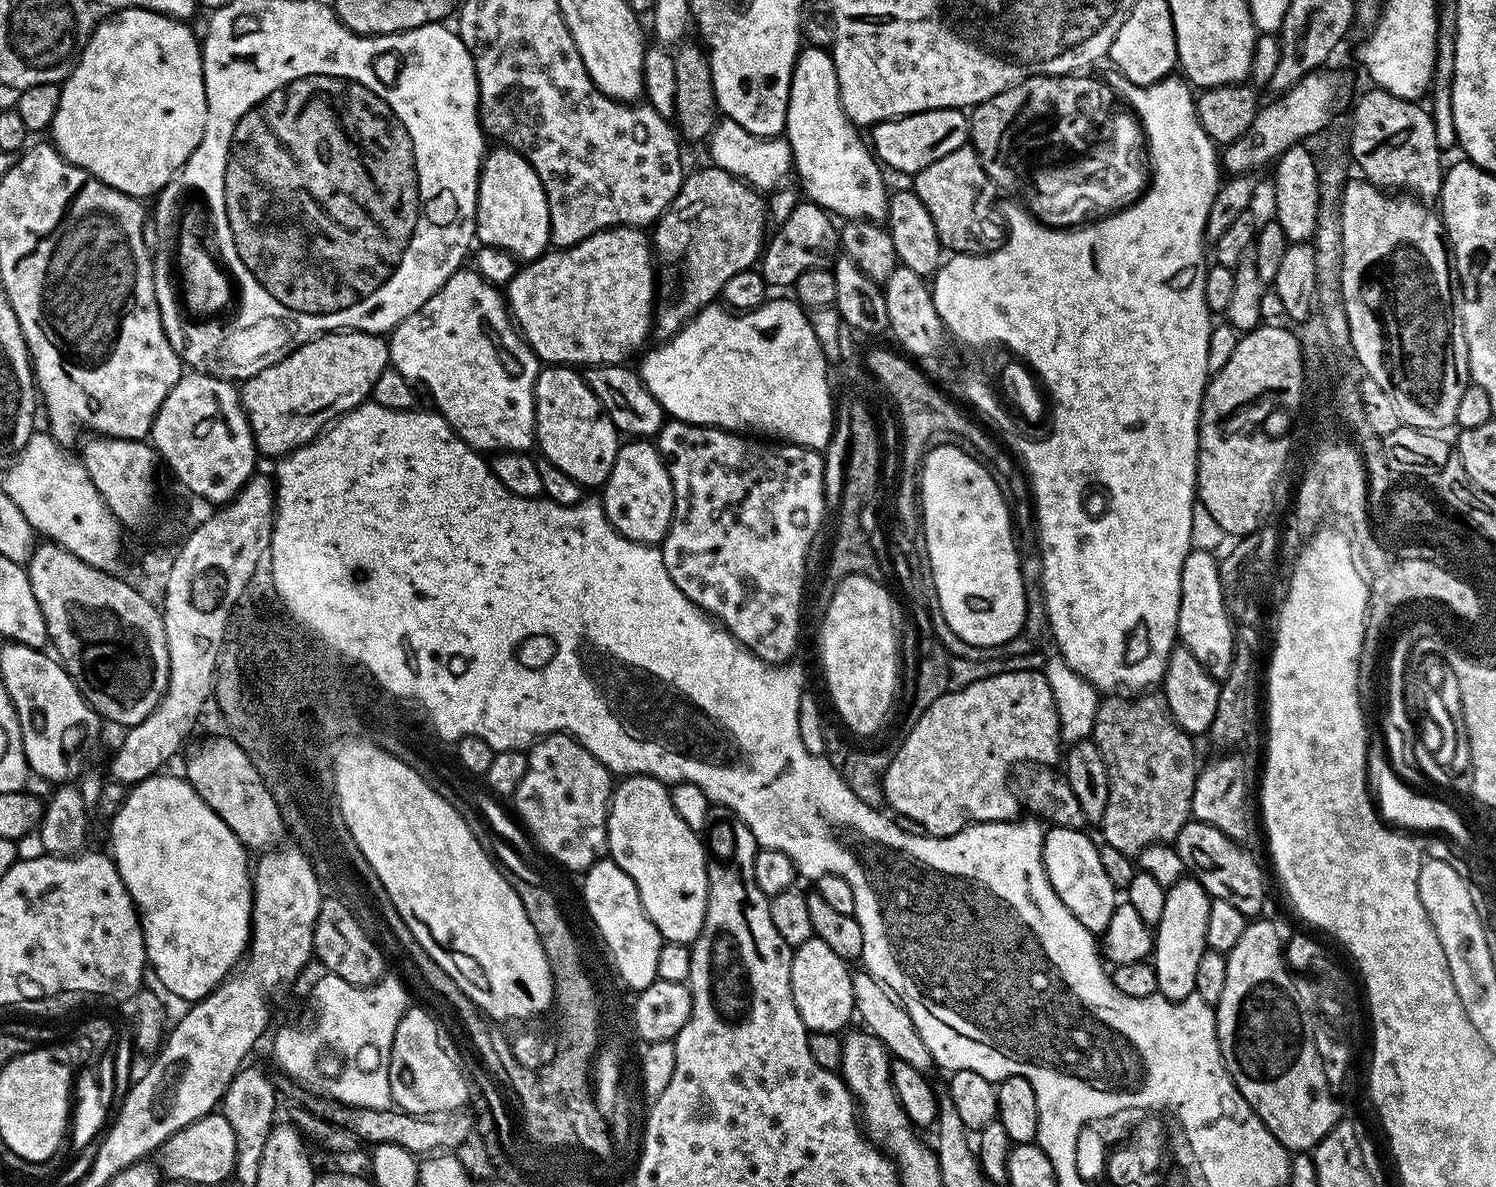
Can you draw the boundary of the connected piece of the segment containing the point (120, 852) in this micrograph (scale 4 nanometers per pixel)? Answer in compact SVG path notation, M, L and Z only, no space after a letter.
M157 774L146 778L141 784L133 784L127 789L127 796L118 809L116 815L110 820L112 825L112 849L110 855L116 863L118 874L126 886L126 890L132 895L136 903L139 915L142 917L144 930L144 949L148 952L148 964L156 971L160 984L172 996L180 1000L195 1002L205 1000L218 985L223 984L226 977L241 963L246 949L250 943L250 925L252 922L252 876L250 875L249 853L246 851L240 839L222 822L222 818L193 790L187 779L179 775Z

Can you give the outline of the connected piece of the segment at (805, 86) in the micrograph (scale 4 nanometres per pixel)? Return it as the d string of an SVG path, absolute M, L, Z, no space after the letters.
M805 47L799 53L793 68L792 85L789 88L789 102L786 110L786 126L783 135L792 148L792 162L795 175L800 175L800 184L809 201L820 204L833 217L849 220L883 221L888 214L890 188L884 185L885 173L874 155L873 149L864 145L859 136L857 125L852 123L842 106L838 90L838 74L834 70L831 51L823 48Z

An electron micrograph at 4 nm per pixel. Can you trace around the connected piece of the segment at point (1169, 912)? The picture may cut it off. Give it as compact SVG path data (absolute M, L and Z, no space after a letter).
M1181 878L1174 887L1167 889L1161 920L1154 925L1154 967L1156 970L1156 990L1168 1000L1185 1000L1196 991L1194 978L1198 971L1198 961L1208 948L1206 942L1206 918L1210 918L1212 900L1208 891L1195 878Z

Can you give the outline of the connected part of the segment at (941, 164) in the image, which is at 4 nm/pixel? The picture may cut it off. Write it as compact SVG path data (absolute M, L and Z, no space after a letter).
M970 144L959 147L953 154L948 154L945 158L940 158L937 162L930 162L930 166L926 166L923 170L915 173L914 191L918 194L918 198L922 198L922 202L926 206L926 210L930 210L930 218L934 218L934 226L938 230L938 238L941 245L945 249L949 248L949 253L952 254L983 254L985 252L997 252L999 248L1005 247L1006 244L1006 224L1002 219L1001 213L998 211L998 204L996 208L996 195L998 195L998 189L996 183L991 180L986 174L986 170L982 166L982 162L977 157L977 152L972 148Z

